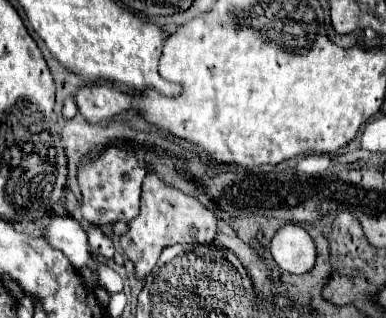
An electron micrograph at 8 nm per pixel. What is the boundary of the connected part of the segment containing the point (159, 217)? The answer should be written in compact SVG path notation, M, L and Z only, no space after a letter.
M146 175L140 195L140 213L128 221L128 231L120 235L124 255L134 263L136 275L144 279L156 265L162 249L176 243L212 243L216 237L216 215L198 199L166 187L156 175Z

